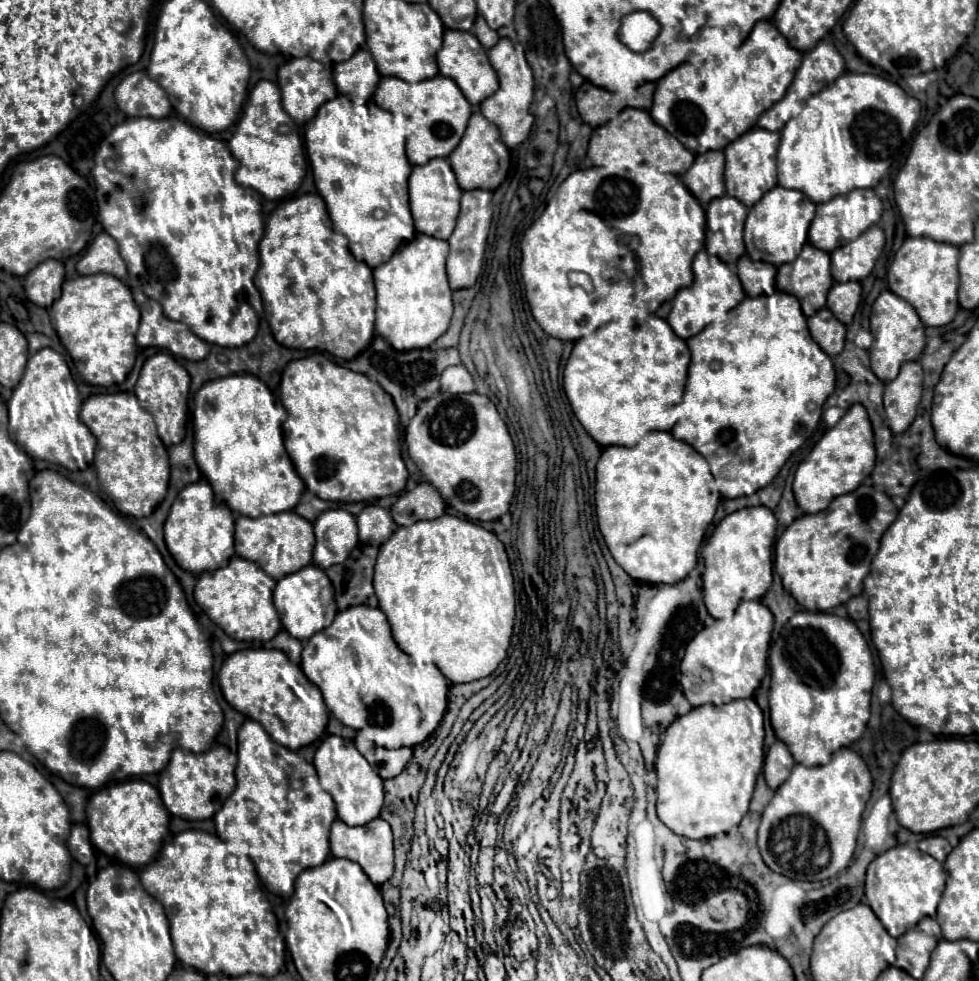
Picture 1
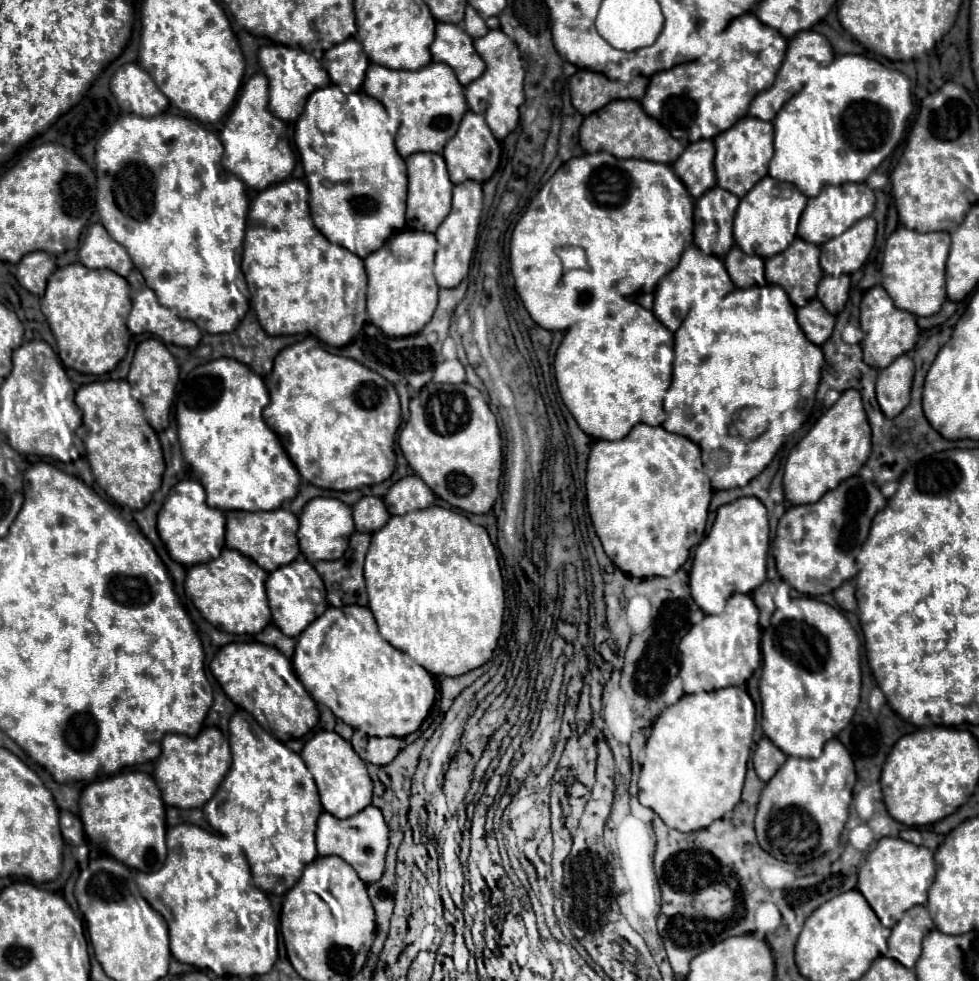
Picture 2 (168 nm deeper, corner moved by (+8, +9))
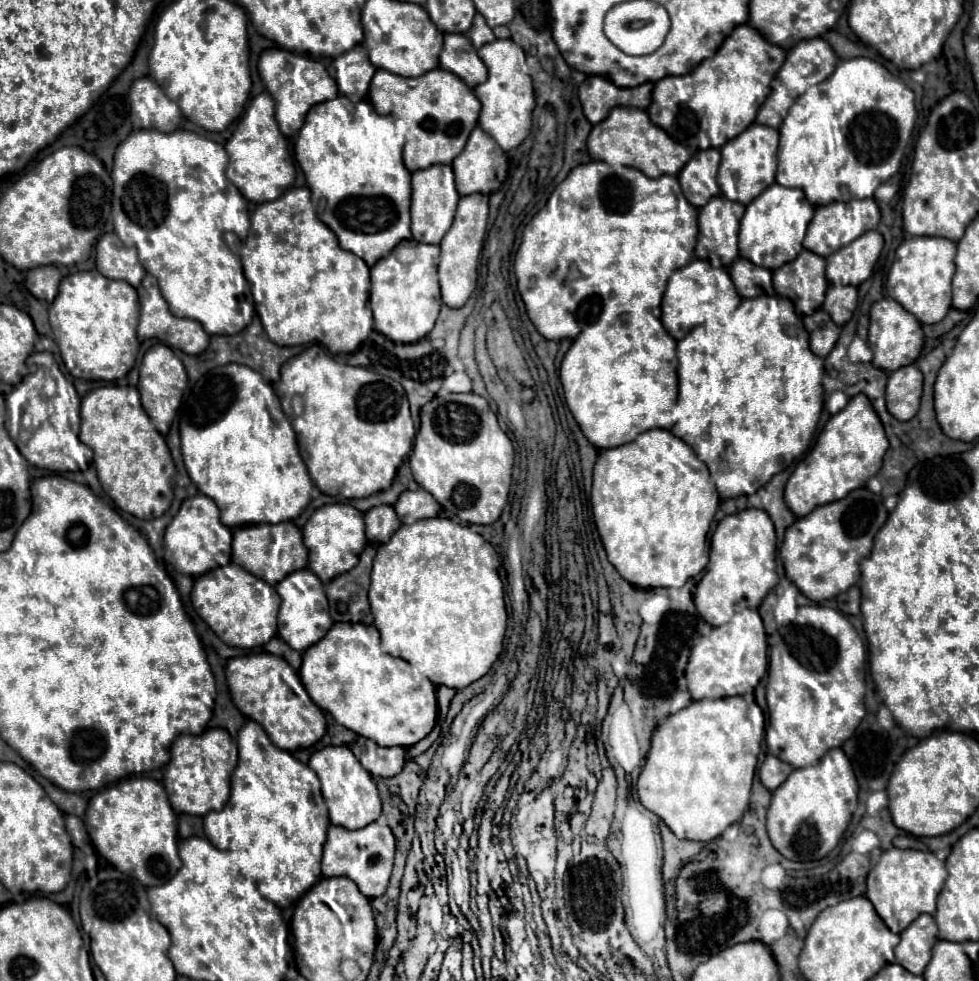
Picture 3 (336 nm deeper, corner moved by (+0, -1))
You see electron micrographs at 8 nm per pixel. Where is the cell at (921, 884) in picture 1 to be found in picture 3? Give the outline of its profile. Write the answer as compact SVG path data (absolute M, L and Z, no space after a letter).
M891 847L883 851L877 865L869 871L865 897L873 903L875 911L885 921L885 925L893 933L901 933L921 913L929 915L935 913L935 899L943 889L945 879L947 879L945 863L939 861L931 851Z

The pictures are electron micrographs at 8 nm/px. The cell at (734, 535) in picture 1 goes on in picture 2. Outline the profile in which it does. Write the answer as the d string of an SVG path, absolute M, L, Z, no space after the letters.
M739 497L733 503L717 509L717 519L711 533L695 547L691 569L691 595L705 613L719 613L733 593L751 593L767 577L767 551L769 551L769 525L767 509L757 497Z

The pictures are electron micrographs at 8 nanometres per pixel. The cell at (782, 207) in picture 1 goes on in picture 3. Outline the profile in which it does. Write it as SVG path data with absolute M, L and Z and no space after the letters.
M773 183L745 209L739 231L739 255L771 271L793 261L803 249L801 243L805 237L805 229L813 217L813 211L815 207L805 199L805 193L801 189L791 189Z

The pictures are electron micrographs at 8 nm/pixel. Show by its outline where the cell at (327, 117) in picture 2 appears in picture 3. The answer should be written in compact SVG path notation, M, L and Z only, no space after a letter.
M339 93L339 97L311 107L305 125L292 138L295 140L295 159L305 173L307 187L311 189L313 209L317 217L335 231L345 251L355 253L373 267L379 259L387 257L399 241L412 238L409 229L411 173L405 169L403 161L403 147L409 139L409 123L403 117L379 115L367 97L363 101L349 101L343 93Z

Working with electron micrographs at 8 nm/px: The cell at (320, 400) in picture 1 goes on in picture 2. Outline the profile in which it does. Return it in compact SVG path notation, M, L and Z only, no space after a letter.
M307 337L291 347L285 347L275 357L272 370L271 375L265 377L270 403L263 411L263 419L277 433L305 481L321 489L353 491L383 483L393 475L393 443L401 423L401 407L395 387L387 383L387 379L349 357L331 355L315 337Z

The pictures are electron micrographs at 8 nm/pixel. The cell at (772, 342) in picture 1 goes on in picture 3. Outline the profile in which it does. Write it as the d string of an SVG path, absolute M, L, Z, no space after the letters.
M719 293L719 297L715 297L713 301L701 305L699 325L695 325L695 329L685 339L679 339L679 341L675 339L675 341L677 343L678 399L675 407L669 413L671 427L667 430L671 431L675 437L683 439L687 445L691 445L693 451L699 455L699 459L705 461L705 465L709 467L711 477L713 477L713 481L717 485L717 491L719 491L719 495L723 499L755 493L765 483L769 483L775 473L779 473L785 467L789 467L799 455L803 455L807 451L807 447L813 441L813 435L815 435L817 423L819 423L819 415L821 415L821 409L823 409L823 385L821 385L821 379L823 379L823 359L815 357L815 353L811 353L809 337L807 337L807 331L803 327L803 321L797 315L797 311L795 311L795 307L793 307L793 303L789 299L779 297L779 295L755 297L755 299L743 299L739 307L729 307L727 301L725 301L725 293Z

